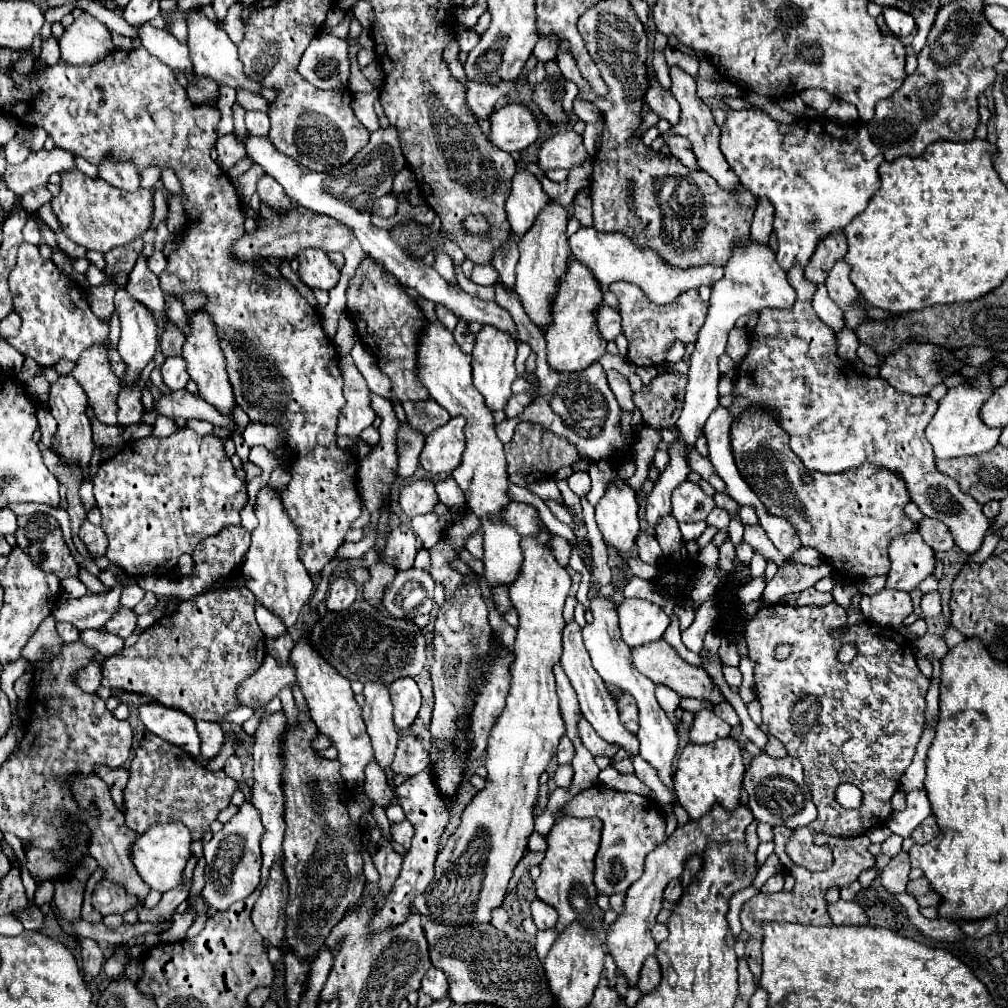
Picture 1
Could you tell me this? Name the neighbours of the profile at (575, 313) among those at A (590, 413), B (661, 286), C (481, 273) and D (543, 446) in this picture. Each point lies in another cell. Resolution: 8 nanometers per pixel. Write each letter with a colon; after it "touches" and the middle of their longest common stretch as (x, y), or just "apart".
A: touches (560, 371)
B: touches (591, 272)
C: apart
D: apart

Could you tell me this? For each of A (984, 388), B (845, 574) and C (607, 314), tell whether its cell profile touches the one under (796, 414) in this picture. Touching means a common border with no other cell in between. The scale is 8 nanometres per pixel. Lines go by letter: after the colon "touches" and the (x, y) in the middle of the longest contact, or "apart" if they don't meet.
A: touches (925, 435)
B: touches (799, 457)
C: apart

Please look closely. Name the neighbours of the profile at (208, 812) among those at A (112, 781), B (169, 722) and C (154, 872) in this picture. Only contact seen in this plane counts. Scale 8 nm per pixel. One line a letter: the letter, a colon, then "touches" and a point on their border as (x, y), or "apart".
A: touches (123, 791)
B: touches (179, 747)
C: touches (170, 822)

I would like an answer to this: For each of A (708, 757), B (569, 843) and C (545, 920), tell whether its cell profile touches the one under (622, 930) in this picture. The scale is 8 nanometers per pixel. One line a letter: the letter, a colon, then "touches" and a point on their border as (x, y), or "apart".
A: touches (712, 808)
B: touches (606, 935)
C: apart

